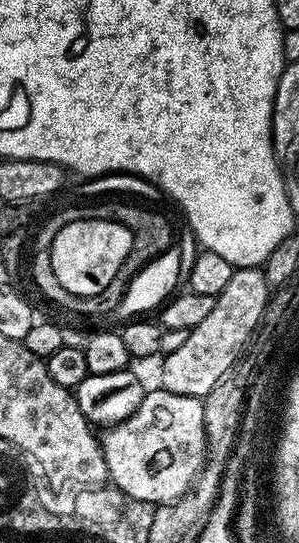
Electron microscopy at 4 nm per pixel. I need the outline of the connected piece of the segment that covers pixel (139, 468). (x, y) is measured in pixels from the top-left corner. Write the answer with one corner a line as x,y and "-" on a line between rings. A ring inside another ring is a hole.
162,389
148,390
141,405
128,419
102,432
107,478
137,501
152,505
181,498
199,475
207,458
202,398

